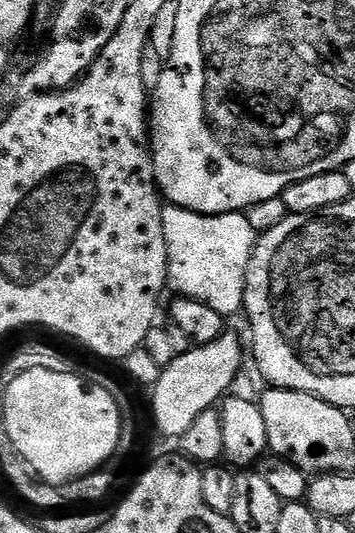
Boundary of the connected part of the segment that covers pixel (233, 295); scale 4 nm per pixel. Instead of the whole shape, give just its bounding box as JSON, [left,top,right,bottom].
[163,197,288,318]

